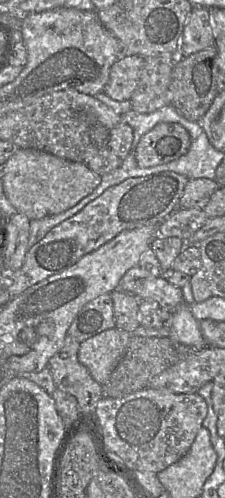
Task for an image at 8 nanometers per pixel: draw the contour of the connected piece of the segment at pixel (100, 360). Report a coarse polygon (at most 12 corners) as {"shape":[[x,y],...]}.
{"shape":[[105,330],[80,343],[78,360],[100,385],[131,333]]}

